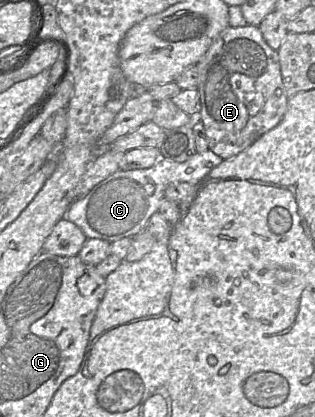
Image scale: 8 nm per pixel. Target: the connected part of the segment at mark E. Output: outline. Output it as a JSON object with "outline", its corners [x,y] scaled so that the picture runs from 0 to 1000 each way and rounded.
{"outline":[[[784,58],[775,65],[717,65],[676,98],[657,125],[622,153],[632,175],[629,221],[635,228],[638,266],[629,285],[641,290],[660,338],[660,357],[695,372],[708,384],[724,384],[797,350],[838,319],[876,305],[895,288],[911,264],[914,233],[905,223],[892,177],[883,122],[863,118],[841,98],[819,62]]]}

